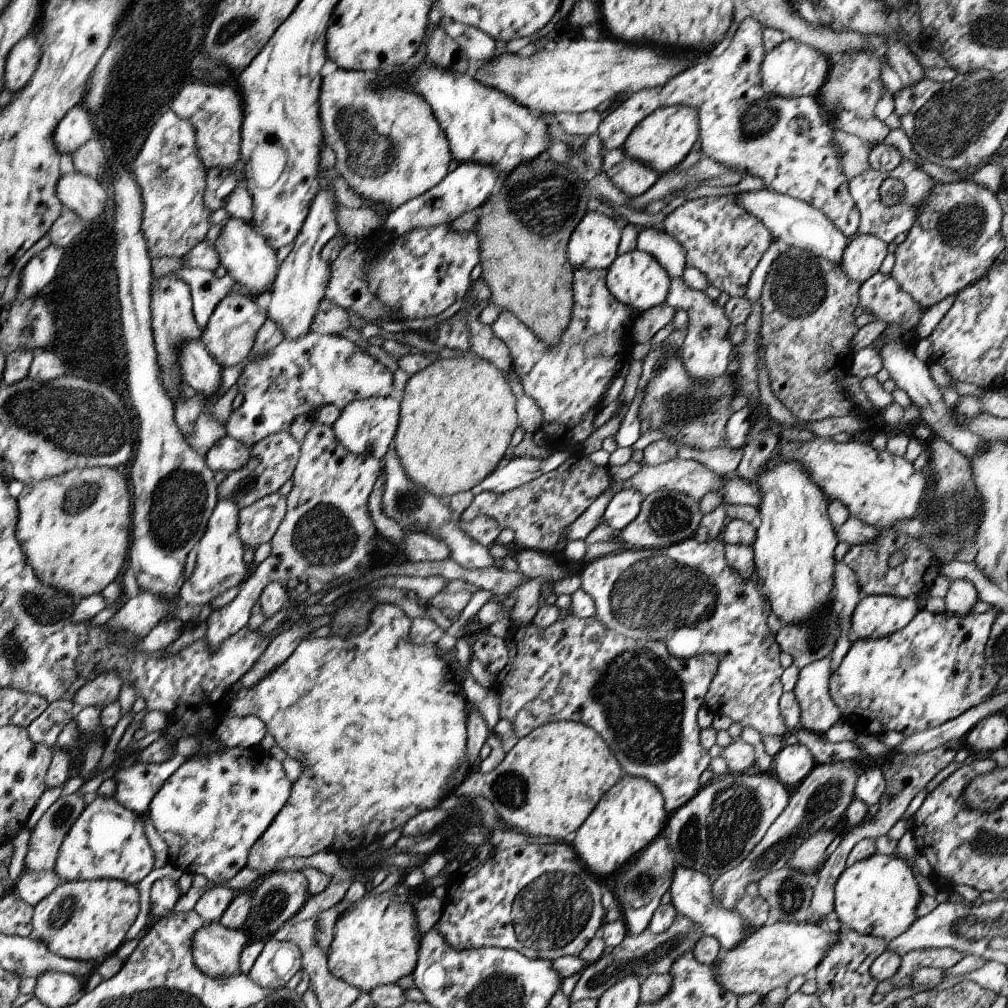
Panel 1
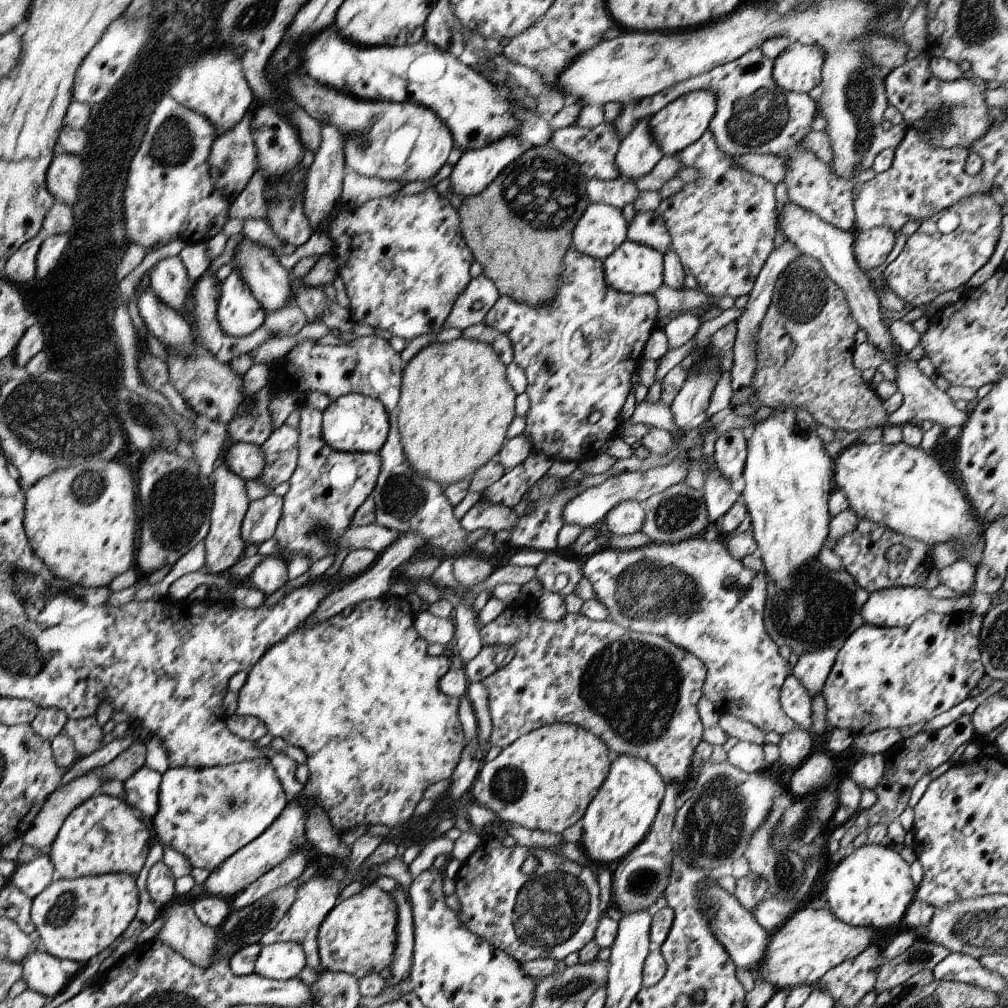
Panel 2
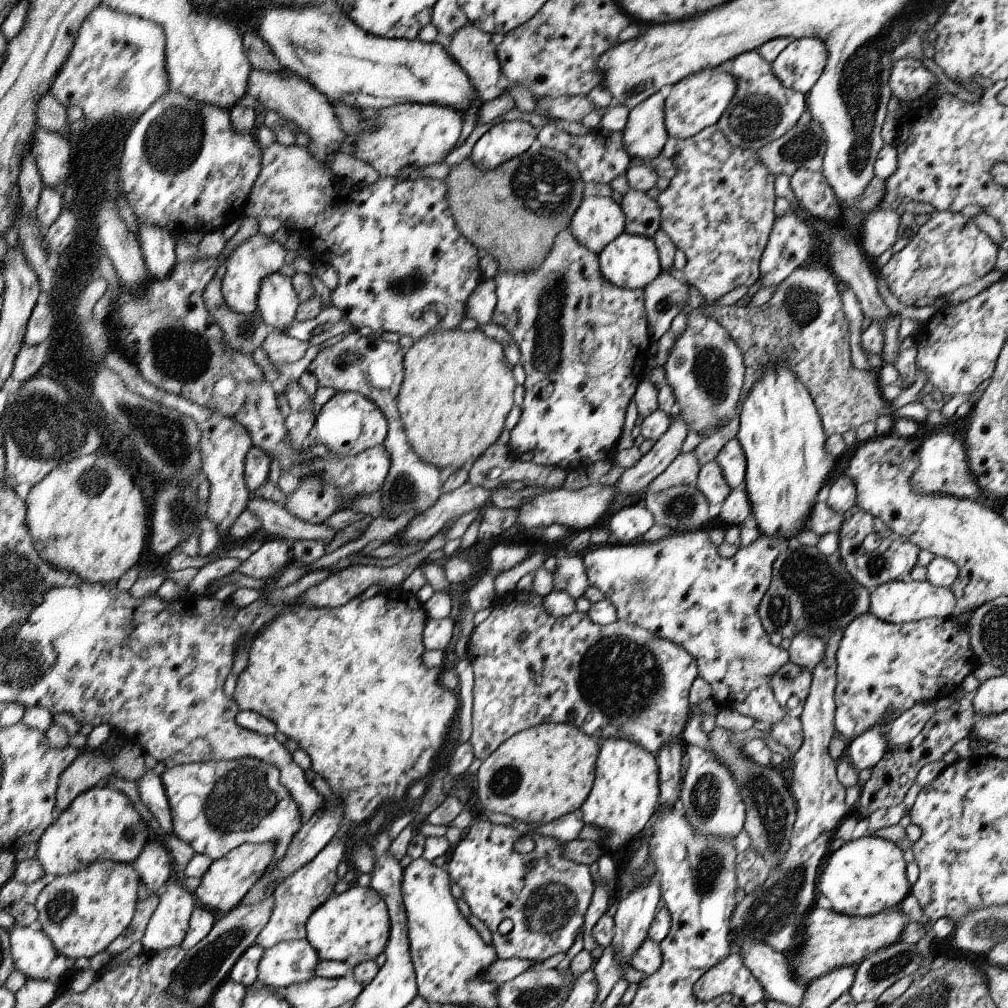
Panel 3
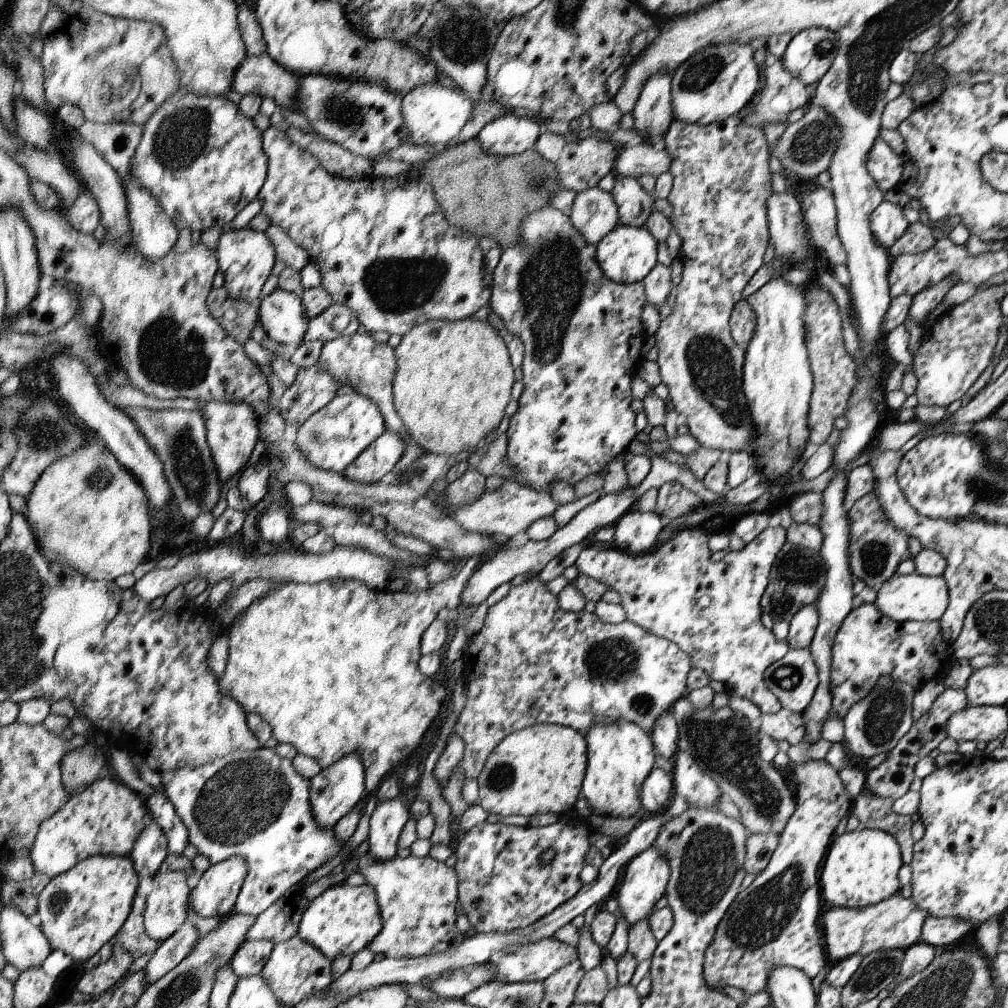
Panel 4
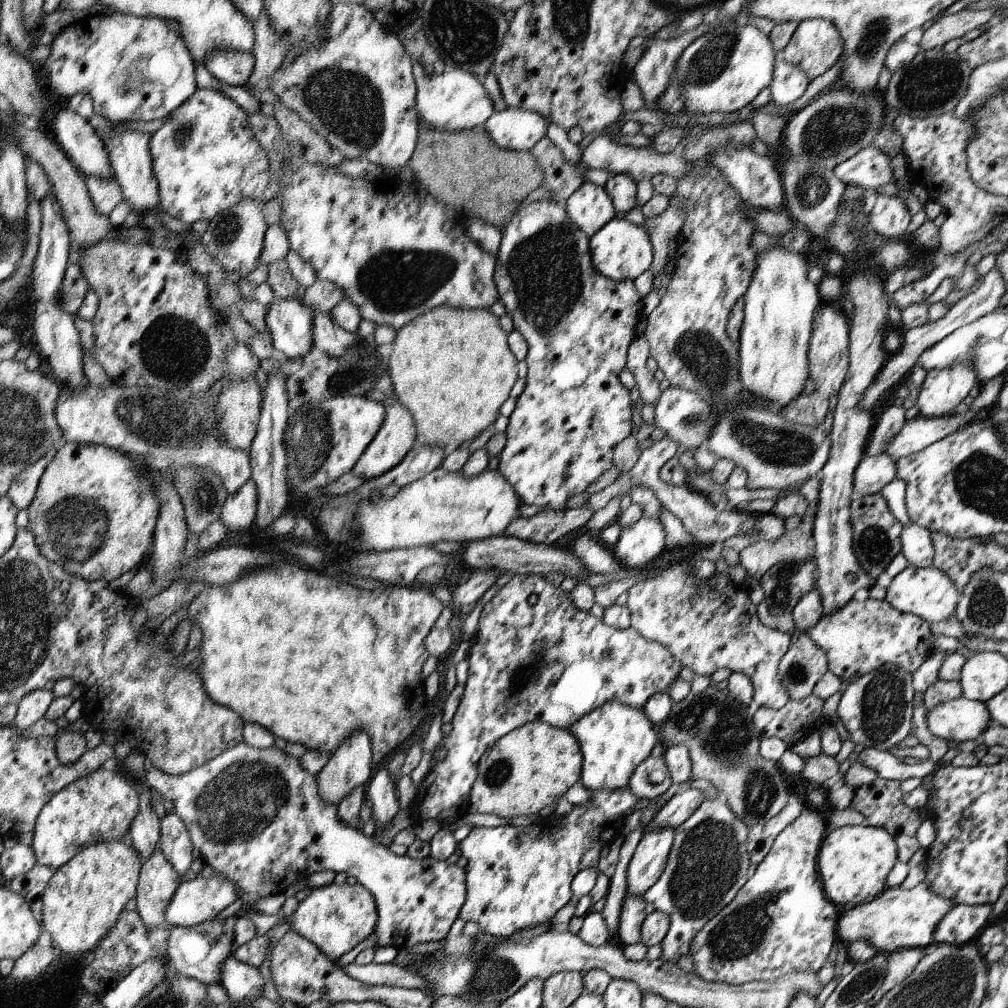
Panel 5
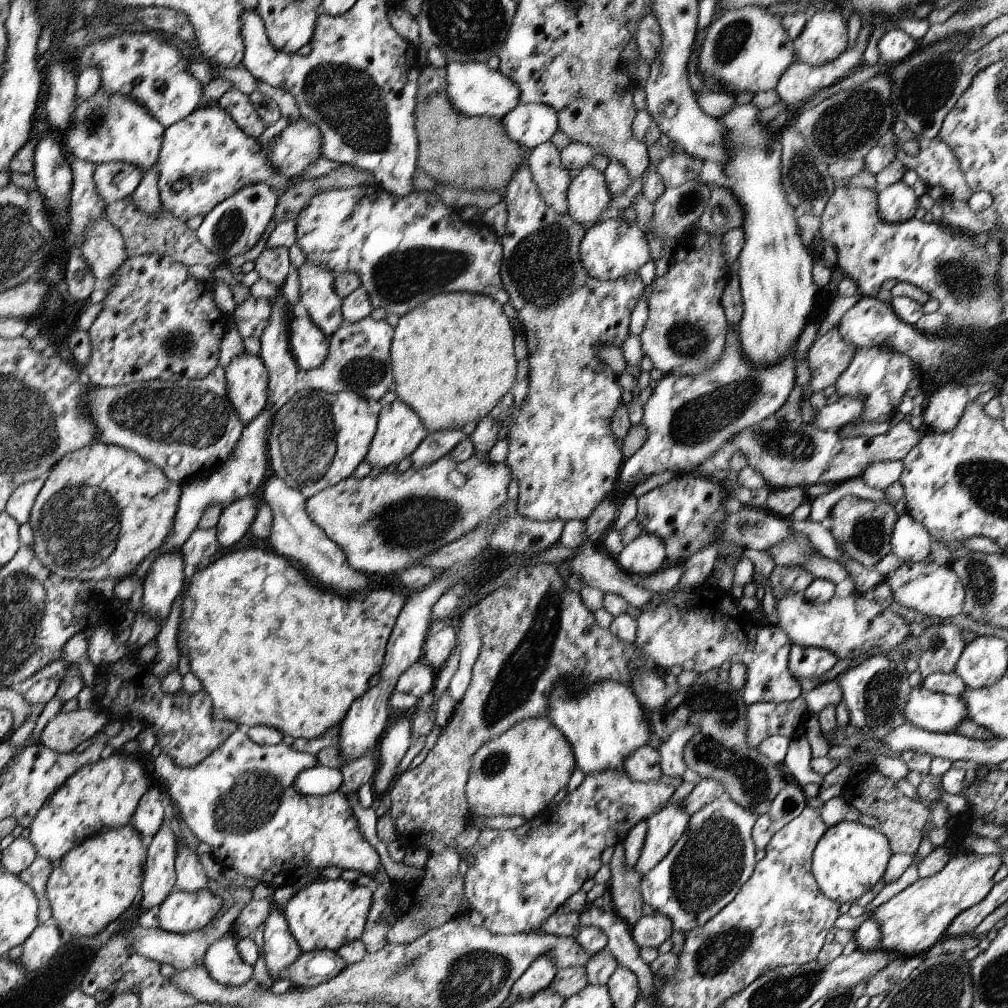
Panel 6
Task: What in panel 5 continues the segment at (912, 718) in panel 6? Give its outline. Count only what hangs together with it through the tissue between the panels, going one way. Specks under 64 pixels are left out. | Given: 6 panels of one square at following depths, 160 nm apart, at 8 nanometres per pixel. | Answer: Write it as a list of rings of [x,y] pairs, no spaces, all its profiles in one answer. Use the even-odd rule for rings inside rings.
[[[961,697],[928,710],[925,722],[933,735],[946,741],[965,742],[978,741],[991,720],[984,703]]]

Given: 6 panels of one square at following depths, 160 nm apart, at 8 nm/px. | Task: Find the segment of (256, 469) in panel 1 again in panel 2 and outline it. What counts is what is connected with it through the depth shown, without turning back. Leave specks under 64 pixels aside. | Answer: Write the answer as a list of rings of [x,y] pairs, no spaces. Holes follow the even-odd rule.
[[[283,423],[274,430],[262,449],[265,465],[258,480],[272,492],[279,484],[289,482],[299,455],[298,428]]]

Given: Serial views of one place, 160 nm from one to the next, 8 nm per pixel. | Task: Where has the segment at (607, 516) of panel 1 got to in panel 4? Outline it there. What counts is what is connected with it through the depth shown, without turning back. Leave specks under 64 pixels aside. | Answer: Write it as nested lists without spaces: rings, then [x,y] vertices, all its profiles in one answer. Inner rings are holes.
[[[634,506],[613,524],[612,545],[627,553],[650,552],[658,546],[658,535],[664,523],[654,511],[640,512]]]

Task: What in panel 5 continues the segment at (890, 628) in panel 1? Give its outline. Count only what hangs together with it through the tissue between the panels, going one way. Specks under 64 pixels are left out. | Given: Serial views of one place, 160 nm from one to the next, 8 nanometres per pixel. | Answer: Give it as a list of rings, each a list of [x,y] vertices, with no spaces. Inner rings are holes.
[[[909,565],[890,582],[885,601],[896,608],[896,611],[914,614],[926,623],[930,623],[941,622],[952,617],[960,598],[958,586],[950,580],[944,570],[939,570],[932,565],[929,568],[915,568]]]

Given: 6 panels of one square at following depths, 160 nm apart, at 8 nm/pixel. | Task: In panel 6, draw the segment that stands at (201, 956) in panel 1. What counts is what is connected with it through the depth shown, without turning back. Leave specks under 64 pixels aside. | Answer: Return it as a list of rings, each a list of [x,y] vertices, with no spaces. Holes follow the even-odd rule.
[[[169,802],[167,819],[164,820],[163,827],[159,828],[158,834],[149,843],[148,862],[141,892],[141,903],[147,910],[158,908],[170,895],[172,886],[178,884],[175,871],[175,860],[178,858],[176,836],[168,826],[172,816],[177,816],[177,812]]]

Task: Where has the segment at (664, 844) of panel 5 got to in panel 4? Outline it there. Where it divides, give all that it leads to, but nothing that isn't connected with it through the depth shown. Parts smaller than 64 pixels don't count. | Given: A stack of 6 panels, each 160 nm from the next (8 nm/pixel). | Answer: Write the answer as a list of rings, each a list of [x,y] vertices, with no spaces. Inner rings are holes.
[[[654,846],[642,851],[626,865],[623,877],[620,878],[620,884],[616,889],[616,897],[621,915],[629,928],[641,920],[647,919],[648,914],[654,910],[656,902],[666,895],[670,874],[671,869],[667,858]]]

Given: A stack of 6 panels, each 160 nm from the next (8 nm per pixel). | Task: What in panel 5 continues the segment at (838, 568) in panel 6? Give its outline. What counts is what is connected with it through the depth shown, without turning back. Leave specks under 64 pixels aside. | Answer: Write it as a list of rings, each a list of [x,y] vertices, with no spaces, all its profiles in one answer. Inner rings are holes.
[[[820,475],[814,478],[808,478],[806,482],[803,482],[799,494],[802,494],[804,498],[806,498],[808,508],[806,508],[804,516],[801,517],[802,520],[800,524],[794,528],[794,530],[786,530],[786,532],[775,540],[760,540],[760,542],[756,542],[741,551],[740,563],[744,566],[746,574],[750,576],[750,578],[754,578],[754,580],[760,582],[762,576],[764,576],[772,566],[776,566],[780,564],[780,562],[795,561],[798,564],[802,564],[802,562],[810,562],[810,560],[813,559],[808,547],[808,540],[813,536],[814,521],[818,510],[820,486]]]

